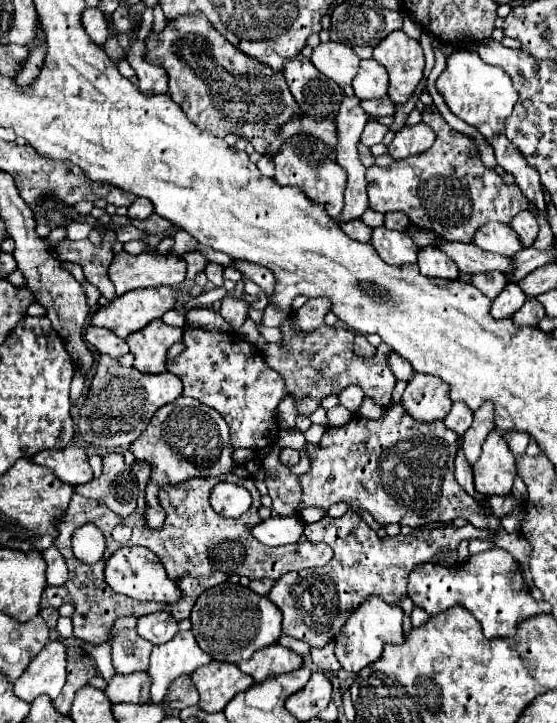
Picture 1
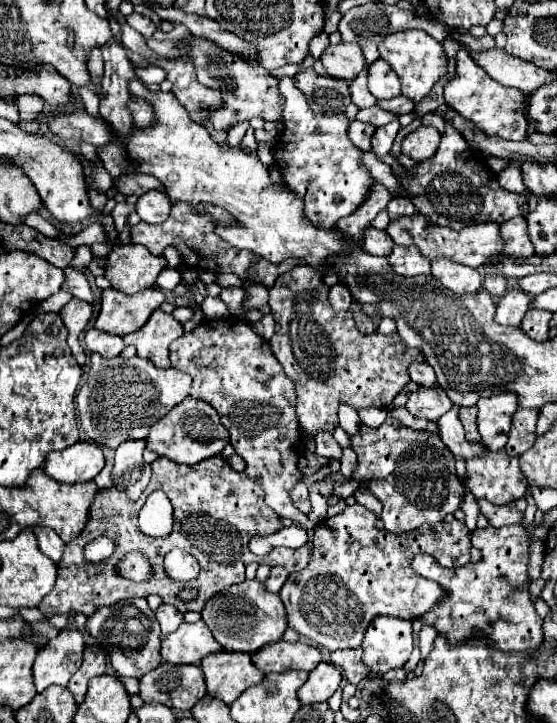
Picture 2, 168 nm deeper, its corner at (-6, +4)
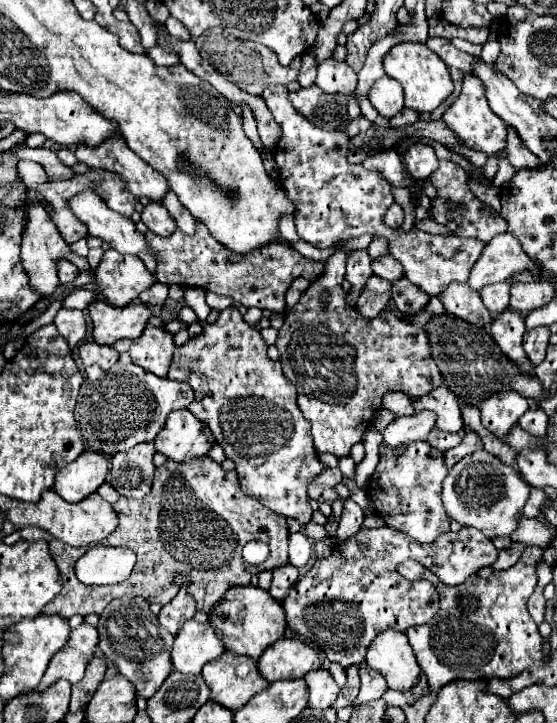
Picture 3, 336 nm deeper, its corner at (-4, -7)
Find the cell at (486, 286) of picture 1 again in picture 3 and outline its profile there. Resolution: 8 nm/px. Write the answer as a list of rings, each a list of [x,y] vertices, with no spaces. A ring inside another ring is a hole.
[[[500,282],[500,284],[490,284],[484,290],[480,290],[480,296],[484,300],[484,306],[492,314],[500,314],[508,308],[508,298],[510,298],[510,284]]]

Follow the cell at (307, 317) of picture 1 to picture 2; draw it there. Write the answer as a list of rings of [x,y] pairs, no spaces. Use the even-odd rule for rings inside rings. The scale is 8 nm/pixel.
[[[342,281],[330,289],[330,303],[338,311],[346,311],[350,307],[350,303],[352,303],[350,289],[346,289],[346,285],[342,285]]]

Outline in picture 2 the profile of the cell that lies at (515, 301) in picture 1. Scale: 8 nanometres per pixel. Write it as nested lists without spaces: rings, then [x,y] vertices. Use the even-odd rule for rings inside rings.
[[[512,289],[508,291],[496,307],[494,321],[500,325],[510,325],[510,327],[520,327],[522,317],[526,315],[526,309],[530,307],[530,297],[526,297],[524,291]]]

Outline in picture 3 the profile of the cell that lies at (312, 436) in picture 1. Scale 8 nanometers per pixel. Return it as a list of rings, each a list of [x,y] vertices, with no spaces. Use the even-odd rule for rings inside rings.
[[[346,498],[344,508],[342,508],[342,518],[338,522],[336,538],[346,540],[348,536],[352,536],[362,526],[362,522],[364,522],[364,510],[352,498]]]

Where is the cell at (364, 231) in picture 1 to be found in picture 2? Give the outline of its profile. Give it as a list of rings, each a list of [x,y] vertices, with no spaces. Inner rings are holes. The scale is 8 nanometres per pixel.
[[[368,227],[364,233],[364,241],[362,241],[362,249],[370,255],[382,255],[388,257],[390,249],[394,247],[394,241],[390,241],[390,235],[384,231],[378,231],[374,227]]]

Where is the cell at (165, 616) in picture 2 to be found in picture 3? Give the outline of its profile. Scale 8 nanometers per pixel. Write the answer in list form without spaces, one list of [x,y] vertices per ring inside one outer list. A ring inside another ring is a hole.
[[[180,590],[176,594],[176,598],[160,610],[158,622],[172,636],[176,636],[176,632],[182,628],[184,622],[188,622],[194,616],[194,612],[196,612],[196,606],[192,604],[192,596],[188,592],[184,592],[184,590]]]

